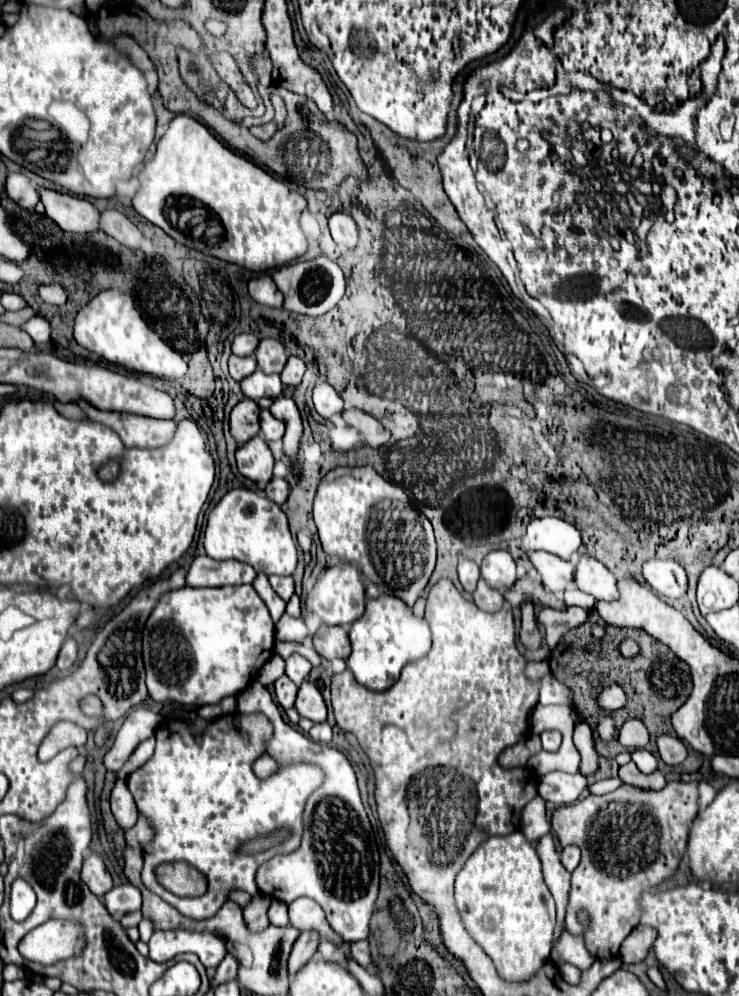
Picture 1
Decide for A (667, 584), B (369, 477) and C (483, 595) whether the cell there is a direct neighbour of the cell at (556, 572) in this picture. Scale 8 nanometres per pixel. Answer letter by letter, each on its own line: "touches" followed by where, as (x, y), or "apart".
A: apart
B: apart
C: apart

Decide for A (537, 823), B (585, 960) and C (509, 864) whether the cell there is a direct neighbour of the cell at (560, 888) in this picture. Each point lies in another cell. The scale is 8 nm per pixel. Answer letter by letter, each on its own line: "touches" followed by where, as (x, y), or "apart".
A: touches (545, 835)
B: touches (559, 938)
C: touches (549, 891)

